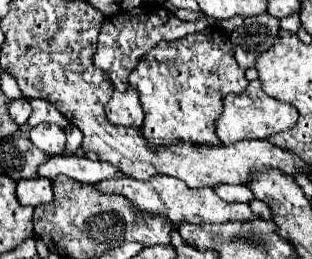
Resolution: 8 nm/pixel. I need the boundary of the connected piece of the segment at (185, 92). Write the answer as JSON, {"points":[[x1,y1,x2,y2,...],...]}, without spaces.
{"points":[[208,26,198,34,158,44,138,62,128,78,130,86,140,92,140,100,146,112,140,132,152,148,172,146,178,142,188,142,196,146,222,146,216,136,216,120,218,114,222,114,222,98,230,92,242,92,248,86,244,70,234,60,234,48,230,44,230,38,218,26]]}

